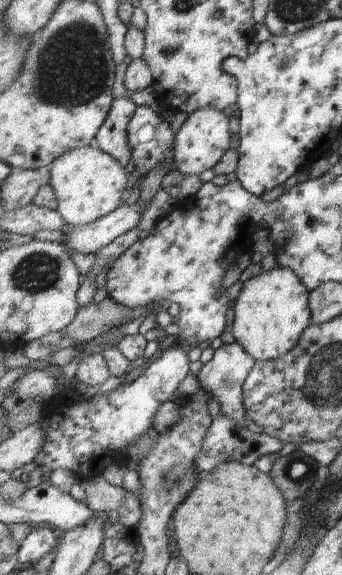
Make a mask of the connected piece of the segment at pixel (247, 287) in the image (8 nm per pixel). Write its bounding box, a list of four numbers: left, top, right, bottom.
[230,264,313,361]

